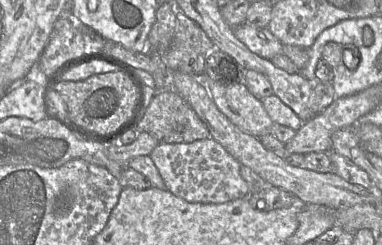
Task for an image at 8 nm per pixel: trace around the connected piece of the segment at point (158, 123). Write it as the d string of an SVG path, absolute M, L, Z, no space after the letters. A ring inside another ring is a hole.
M164 89L155 95L136 127L139 132L147 132L155 137L159 143L191 143L210 138L209 130L200 120L194 110L173 89Z

